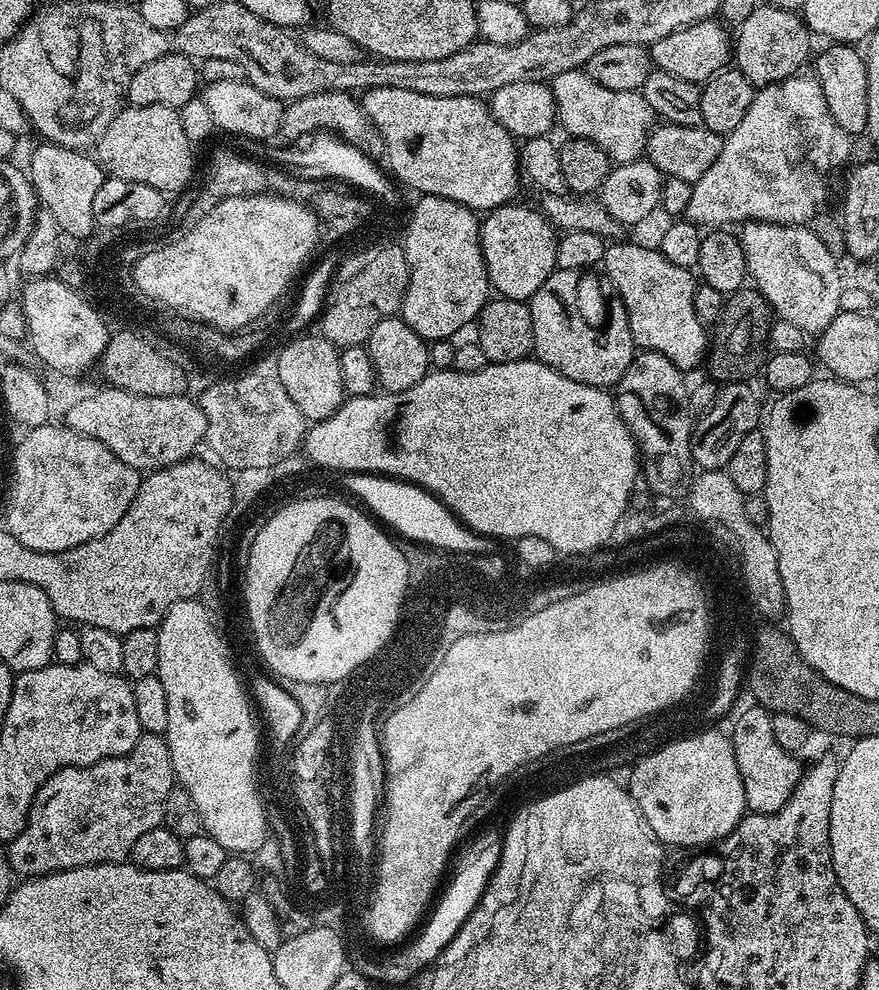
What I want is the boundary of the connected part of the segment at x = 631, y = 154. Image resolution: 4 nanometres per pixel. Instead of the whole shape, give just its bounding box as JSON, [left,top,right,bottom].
[550,70,654,165]

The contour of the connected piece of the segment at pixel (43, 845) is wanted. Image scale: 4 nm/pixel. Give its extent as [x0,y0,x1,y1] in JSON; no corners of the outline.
[7,734,174,878]

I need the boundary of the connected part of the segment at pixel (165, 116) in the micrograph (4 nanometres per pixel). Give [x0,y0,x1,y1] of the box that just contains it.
[94,106,194,194]

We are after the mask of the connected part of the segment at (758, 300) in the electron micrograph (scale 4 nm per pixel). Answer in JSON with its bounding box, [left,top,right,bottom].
[706,286,774,384]

